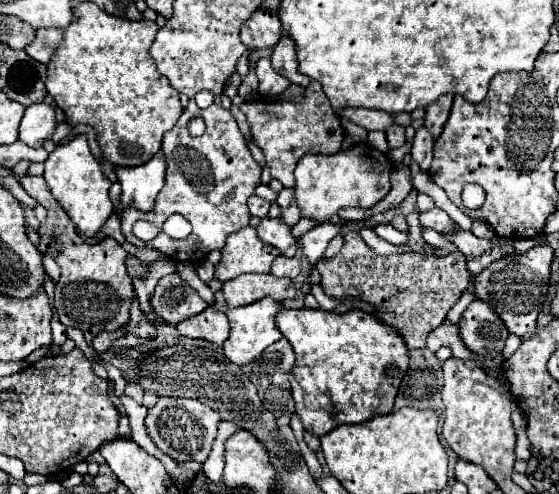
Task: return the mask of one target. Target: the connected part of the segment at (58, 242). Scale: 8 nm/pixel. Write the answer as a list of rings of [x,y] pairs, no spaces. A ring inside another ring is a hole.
[[[52,201],[46,211],[48,221],[40,223],[40,241],[62,269],[60,281],[54,287],[54,305],[58,309],[60,321],[66,327],[80,329],[88,343],[100,331],[120,329],[130,319],[130,307],[134,301],[132,279],[126,271],[126,249],[112,237],[106,237],[96,245],[84,243],[70,217],[56,201]]]

